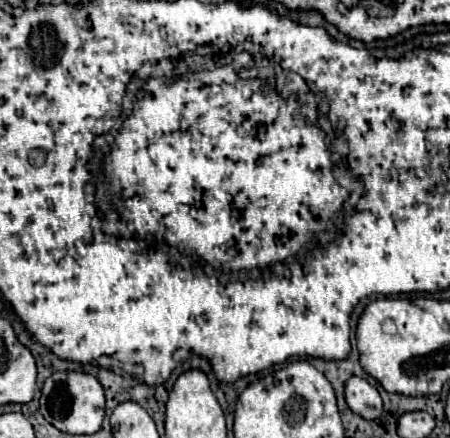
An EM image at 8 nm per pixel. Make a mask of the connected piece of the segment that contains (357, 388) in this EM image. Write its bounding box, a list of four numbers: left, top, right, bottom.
[346,377,382,419]

